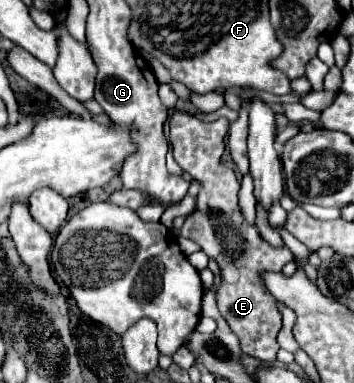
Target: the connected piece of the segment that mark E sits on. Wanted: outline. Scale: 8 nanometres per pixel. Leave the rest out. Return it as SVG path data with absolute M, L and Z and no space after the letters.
M174 113L170 121L170 143L174 147L176 163L190 173L196 181L202 183L202 189L196 197L196 211L186 217L180 237L196 241L208 257L214 257L222 269L222 283L216 289L216 305L220 315L228 321L230 329L240 339L240 349L246 355L252 355L260 361L276 361L276 351L280 349L276 337L282 327L282 315L276 309L276 299L266 293L260 273L262 271L280 271L284 263L292 261L294 255L288 247L274 249L268 245L258 229L246 223L238 211L238 189L240 181L232 169L220 165L220 153L224 151L224 137L228 135L230 121L218 117L214 121L202 121L188 113Z

